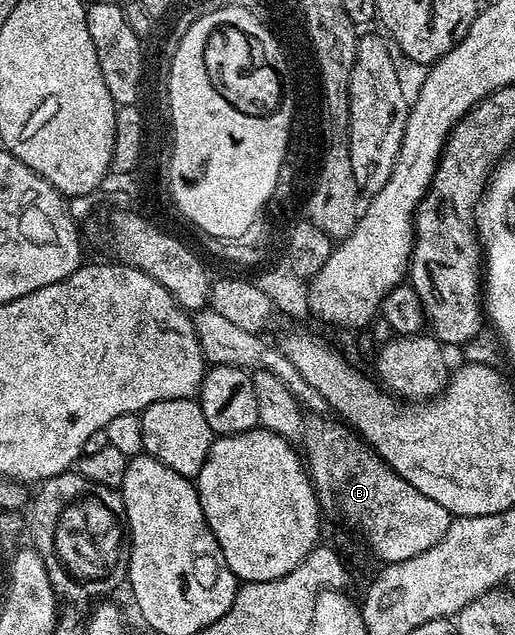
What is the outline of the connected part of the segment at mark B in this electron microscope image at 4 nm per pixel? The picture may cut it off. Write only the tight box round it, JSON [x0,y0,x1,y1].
[302,414,454,564]

